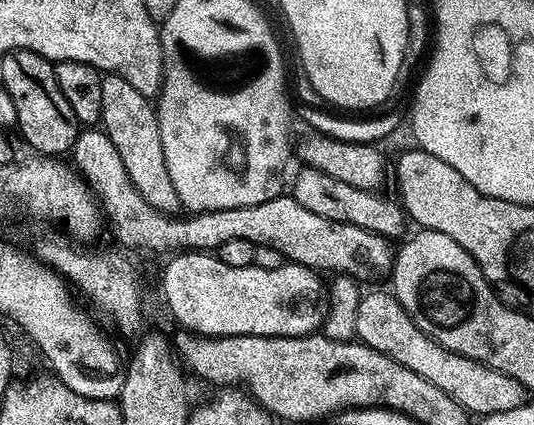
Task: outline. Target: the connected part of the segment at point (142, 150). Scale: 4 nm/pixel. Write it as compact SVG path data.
M112 74L102 75L103 110L100 127L111 138L111 146L119 150L119 158L123 170L127 170L127 178L131 178L131 186L139 190L143 202L157 210L160 214L175 216L182 209L179 194L175 194L175 186L171 186L171 176L167 174L166 162L163 159L163 142L159 139L157 125L157 109L154 101L148 96L139 94L127 78L119 78Z

